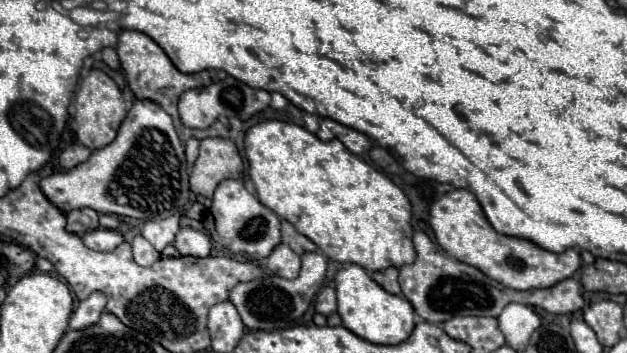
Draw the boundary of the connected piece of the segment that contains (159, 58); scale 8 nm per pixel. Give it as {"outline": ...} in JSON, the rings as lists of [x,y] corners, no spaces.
{"outline":[[[124,30],[118,36],[118,48],[116,48],[116,52],[118,52],[124,76],[128,80],[130,90],[134,92],[134,96],[138,100],[152,100],[160,108],[164,108],[172,116],[176,132],[178,132],[178,136],[180,136],[182,142],[186,142],[188,138],[202,140],[202,138],[208,138],[208,136],[222,136],[222,138],[228,136],[228,128],[224,124],[222,124],[222,128],[208,128],[208,130],[190,130],[190,128],[184,128],[182,122],[180,122],[180,118],[178,118],[178,112],[176,112],[176,102],[178,102],[178,98],[180,98],[182,92],[192,90],[196,86],[200,88],[200,86],[212,84],[208,72],[198,72],[198,78],[196,78],[196,74],[182,74],[182,72],[178,72],[176,66],[170,62],[170,58],[164,54],[164,50],[152,38],[148,38],[142,32],[134,32],[134,30]]]}

